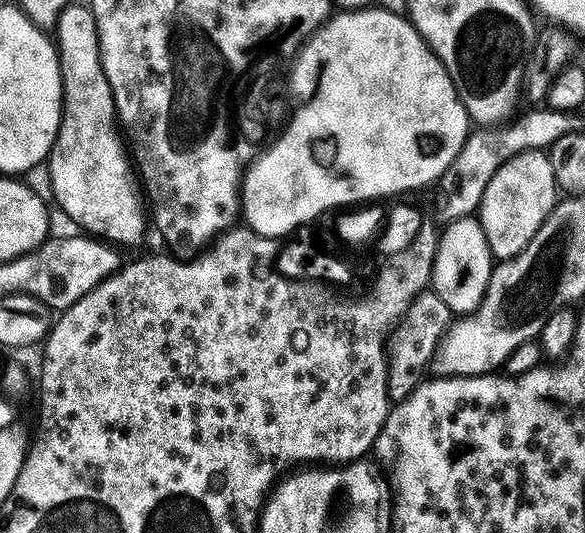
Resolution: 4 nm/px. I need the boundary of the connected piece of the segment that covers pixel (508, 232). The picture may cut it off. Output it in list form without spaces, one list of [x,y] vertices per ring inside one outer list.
[[[544,152],[532,154],[533,165],[524,165],[524,160],[512,162],[511,167],[500,169],[483,195],[479,220],[487,237],[489,250],[498,262],[517,257],[533,242],[535,235],[545,225],[559,204],[559,186],[554,162],[548,161]]]

